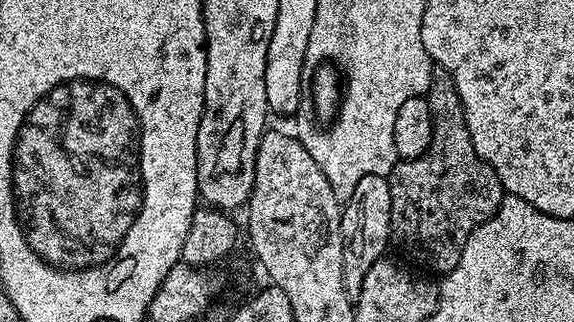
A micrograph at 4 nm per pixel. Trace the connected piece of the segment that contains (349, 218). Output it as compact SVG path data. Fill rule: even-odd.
M364 175L356 183L356 191L344 203L342 210L342 246L344 247L344 283L346 290L356 295L364 282L364 275L391 244L390 216L392 215L392 191L389 177Z

